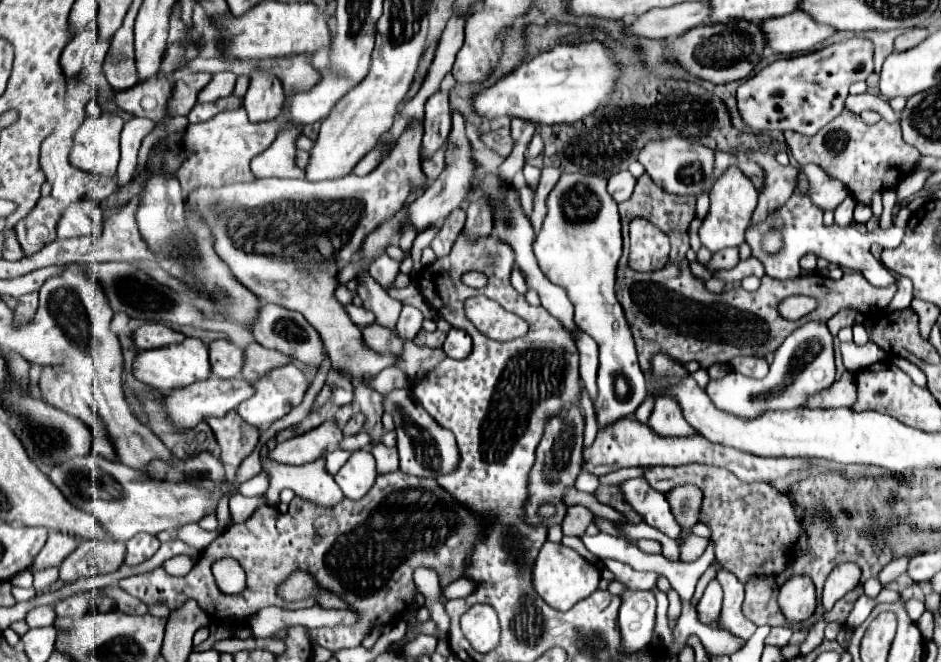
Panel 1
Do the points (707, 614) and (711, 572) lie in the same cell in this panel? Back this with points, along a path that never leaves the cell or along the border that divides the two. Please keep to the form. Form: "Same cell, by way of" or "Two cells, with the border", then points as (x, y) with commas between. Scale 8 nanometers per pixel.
Two cells, with the border (696, 607), (701, 597), (703, 597), (709, 581), (716, 578)

